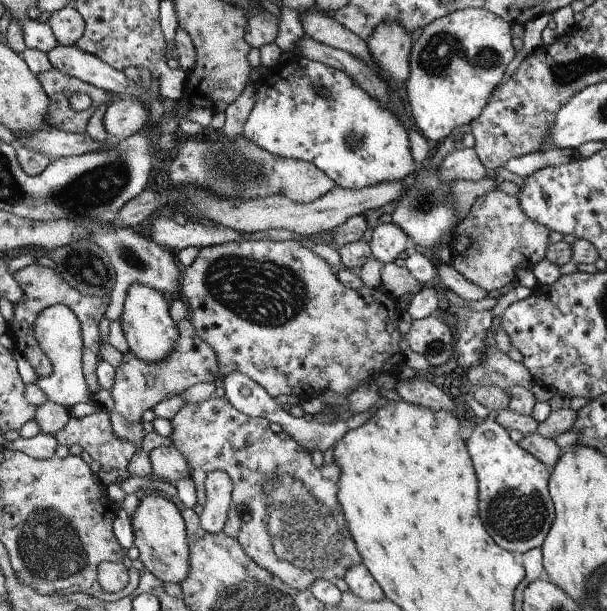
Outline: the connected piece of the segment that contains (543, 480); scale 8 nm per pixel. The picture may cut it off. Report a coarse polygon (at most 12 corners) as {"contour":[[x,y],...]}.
{"contour":[[493,415],[465,442],[478,515],[512,553],[542,547],[550,469]]}

